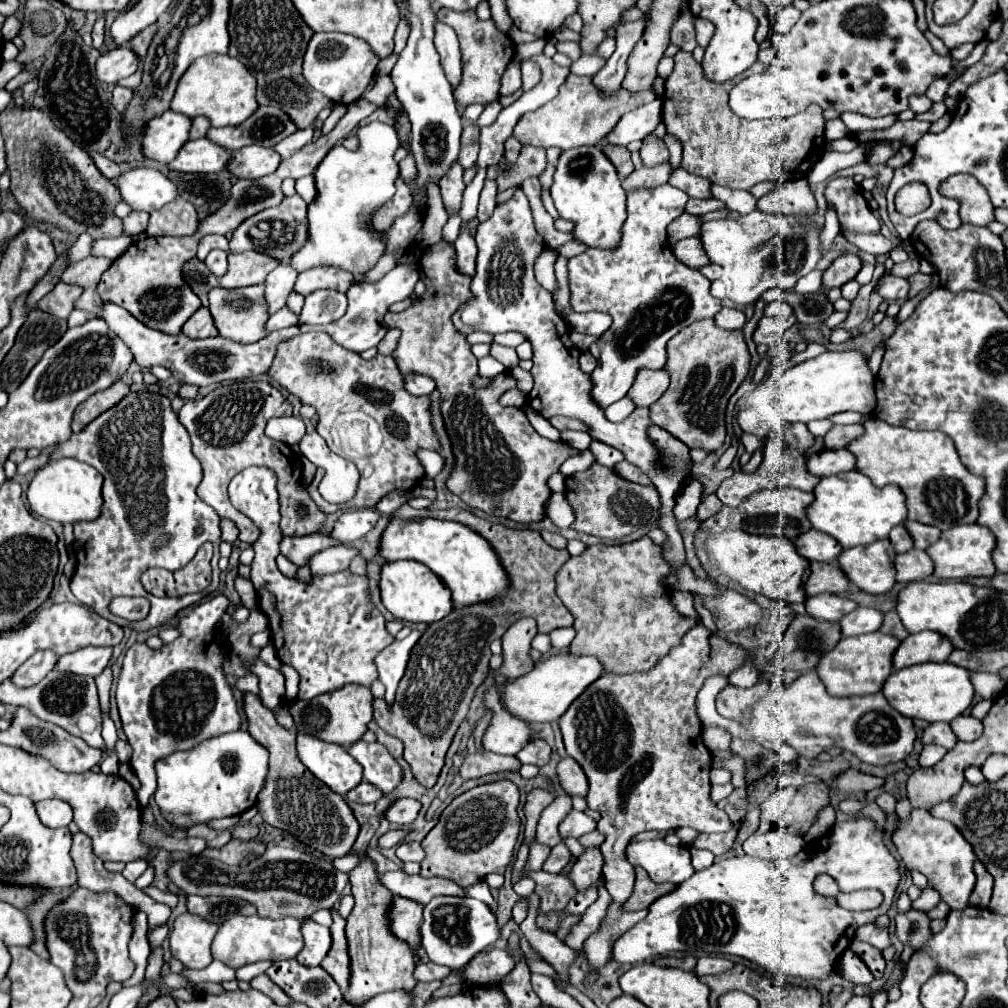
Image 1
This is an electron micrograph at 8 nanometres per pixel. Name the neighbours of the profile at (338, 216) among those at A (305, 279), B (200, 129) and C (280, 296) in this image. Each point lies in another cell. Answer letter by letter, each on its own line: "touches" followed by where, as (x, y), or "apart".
A: touches (331, 265)
B: apart
C: touches (293, 267)

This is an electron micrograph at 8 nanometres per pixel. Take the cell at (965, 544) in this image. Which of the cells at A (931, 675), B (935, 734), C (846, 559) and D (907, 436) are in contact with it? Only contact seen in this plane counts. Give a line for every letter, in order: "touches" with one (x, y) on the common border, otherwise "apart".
A: apart
B: apart
C: apart
D: touches (958, 525)

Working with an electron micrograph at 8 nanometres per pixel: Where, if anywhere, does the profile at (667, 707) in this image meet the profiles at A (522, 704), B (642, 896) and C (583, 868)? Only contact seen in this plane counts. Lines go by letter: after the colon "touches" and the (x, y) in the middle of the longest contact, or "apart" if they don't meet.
A: touches (579, 695)
B: touches (630, 896)
C: touches (602, 863)

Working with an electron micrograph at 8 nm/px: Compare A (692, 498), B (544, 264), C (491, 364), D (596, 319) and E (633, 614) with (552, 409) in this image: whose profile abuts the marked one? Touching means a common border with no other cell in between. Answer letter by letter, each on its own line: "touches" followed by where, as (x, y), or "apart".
A: touches (675, 501)
B: touches (535, 275)
C: apart
D: touches (566, 323)
E: touches (663, 559)

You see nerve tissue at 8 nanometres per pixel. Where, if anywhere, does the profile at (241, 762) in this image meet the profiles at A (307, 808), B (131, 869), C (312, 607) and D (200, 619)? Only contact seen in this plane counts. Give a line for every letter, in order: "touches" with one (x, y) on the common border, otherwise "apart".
A: touches (268, 762)
B: apart
C: apart
D: touches (183, 751)

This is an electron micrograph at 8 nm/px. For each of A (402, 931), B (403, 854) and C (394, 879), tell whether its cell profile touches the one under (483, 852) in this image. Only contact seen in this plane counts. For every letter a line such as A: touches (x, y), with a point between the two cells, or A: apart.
A: apart
B: touches (424, 852)
C: touches (442, 877)

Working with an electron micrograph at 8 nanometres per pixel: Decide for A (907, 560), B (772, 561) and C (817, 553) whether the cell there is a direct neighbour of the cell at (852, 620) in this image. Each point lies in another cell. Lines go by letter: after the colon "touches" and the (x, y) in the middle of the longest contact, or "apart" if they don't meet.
A: apart
B: apart
C: apart

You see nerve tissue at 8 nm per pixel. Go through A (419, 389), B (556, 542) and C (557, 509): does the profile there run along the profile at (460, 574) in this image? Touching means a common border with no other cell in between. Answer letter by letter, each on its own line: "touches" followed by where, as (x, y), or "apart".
A: apart
B: apart
C: apart

